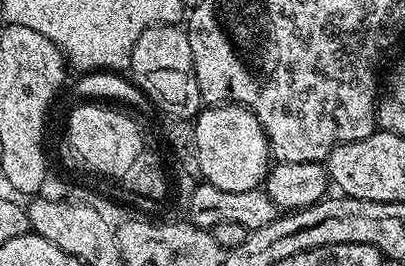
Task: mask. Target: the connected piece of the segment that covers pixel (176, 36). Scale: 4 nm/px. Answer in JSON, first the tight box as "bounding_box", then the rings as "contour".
{"bounding_box":[129,23,204,121],"contour":[[[158,23],[146,28],[133,45],[129,75],[150,102],[155,107],[159,106],[167,117],[191,121],[204,106],[197,73],[193,69],[193,49],[189,49],[189,37],[182,26]]]}

